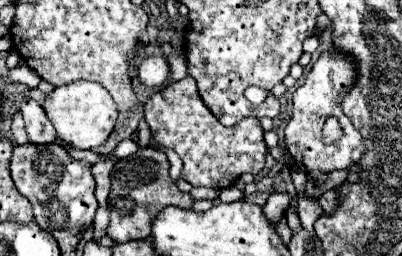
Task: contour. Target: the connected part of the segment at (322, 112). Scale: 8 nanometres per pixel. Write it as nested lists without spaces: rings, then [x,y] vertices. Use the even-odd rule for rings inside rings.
[[[324,52],[316,60],[316,64],[312,66],[312,70],[306,76],[306,82],[294,92],[292,118],[284,130],[286,148],[294,158],[292,168],[304,170],[304,172],[312,172],[312,170],[332,172],[332,170],[340,170],[340,168],[350,168],[360,160],[360,156],[364,154],[364,140],[358,134],[358,130],[354,130],[352,122],[340,110],[342,96],[352,88],[354,80],[356,80],[356,66],[352,64],[352,60],[348,56]],[[328,116],[334,116],[342,126],[344,136],[340,138],[340,142],[332,142],[332,144],[322,142],[322,128],[324,128],[324,122]]]

